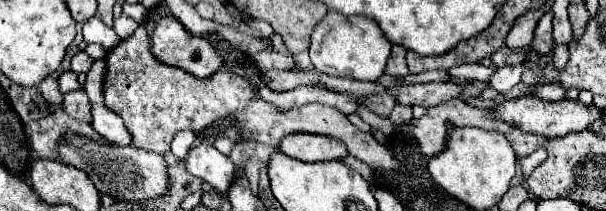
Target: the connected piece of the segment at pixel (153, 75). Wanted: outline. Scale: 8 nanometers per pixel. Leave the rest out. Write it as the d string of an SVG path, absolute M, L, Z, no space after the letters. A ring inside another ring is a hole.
M139 25L131 37L119 41L111 51L107 51L105 57L105 105L125 121L125 127L133 137L133 145L139 149L165 155L171 153L171 141L175 133L185 129L203 131L205 127L221 119L229 119L239 129L239 135L245 141L259 141L271 147L279 147L279 139L289 133L319 133L343 141L349 149L349 155L365 161L371 167L387 171L399 167L391 153L381 143L377 143L371 133L363 133L361 129L357 129L335 107L309 103L305 107L283 111L257 97L247 79L227 69L221 69L211 77L199 79L183 69L161 65L159 61L155 61L149 47L149 31L145 25Z

